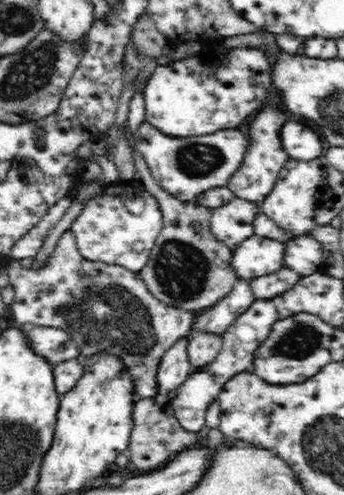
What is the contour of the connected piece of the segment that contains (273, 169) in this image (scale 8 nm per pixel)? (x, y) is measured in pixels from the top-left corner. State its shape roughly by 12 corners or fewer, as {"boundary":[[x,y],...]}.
{"boundary":[[266,103],[252,117],[249,151],[228,180],[234,197],[260,205],[290,158],[287,116]]}

